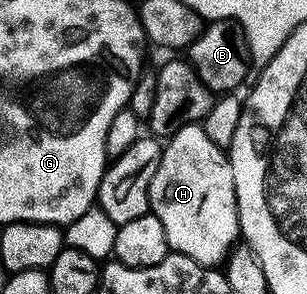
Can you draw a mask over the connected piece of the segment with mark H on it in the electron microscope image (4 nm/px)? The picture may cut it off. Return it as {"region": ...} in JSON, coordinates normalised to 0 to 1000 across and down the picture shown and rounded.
{"region":[[[596,425],[541,476],[524,534],[524,575],[498,602],[492,633],[492,728],[537,765],[537,806],[560,857],[642,888],[661,908],[691,915],[736,898],[759,844],[782,823],[779,687],[772,629],[759,602],[759,561],[736,510],[681,480],[655,425]]]}

